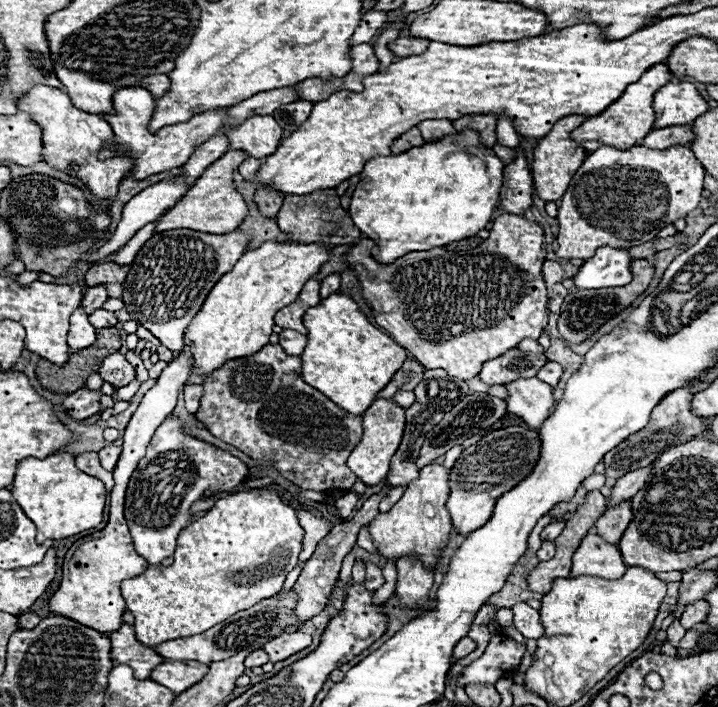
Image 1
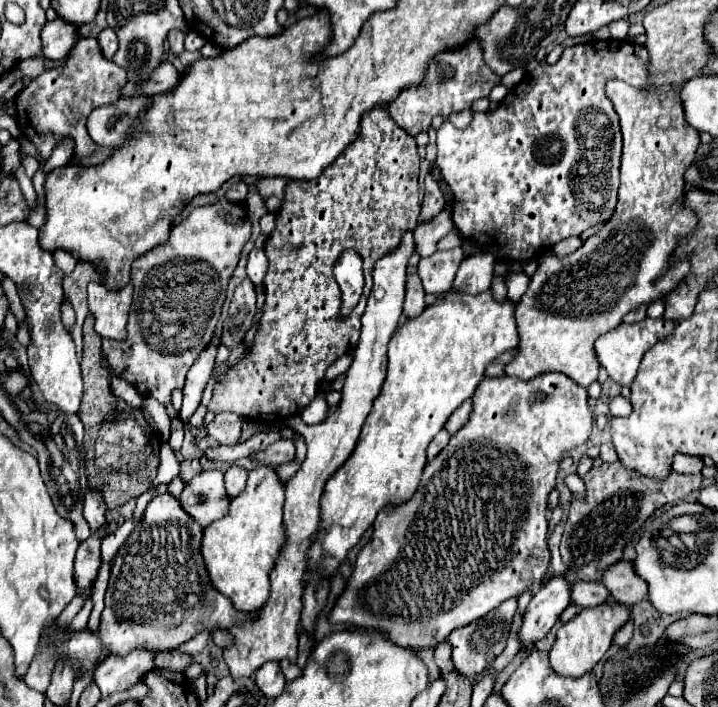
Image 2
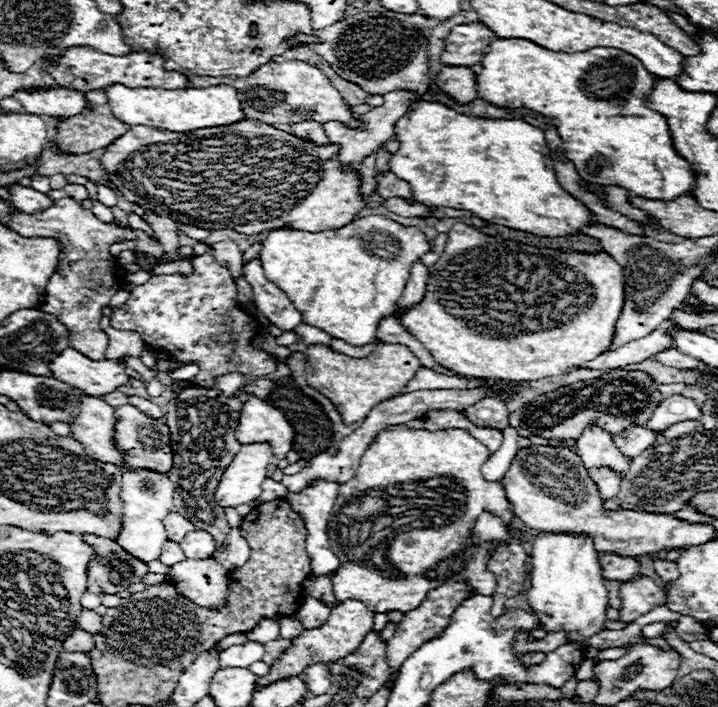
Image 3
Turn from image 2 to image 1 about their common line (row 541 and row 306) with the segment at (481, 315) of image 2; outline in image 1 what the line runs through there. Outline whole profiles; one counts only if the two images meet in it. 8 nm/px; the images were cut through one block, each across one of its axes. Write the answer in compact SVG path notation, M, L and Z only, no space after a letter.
M330 294L318 306L308 308L304 320L308 328L308 344L302 352L304 380L340 408L358 416L364 414L408 358L406 348L374 328L348 294Z

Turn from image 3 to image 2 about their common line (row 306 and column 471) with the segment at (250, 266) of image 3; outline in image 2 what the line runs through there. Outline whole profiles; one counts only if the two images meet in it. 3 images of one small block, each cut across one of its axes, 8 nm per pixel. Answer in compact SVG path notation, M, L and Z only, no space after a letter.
M488 252L472 254L470 258L466 258L460 264L452 290L462 292L462 294L486 292L490 288L492 276L494 276L494 264L496 264L496 258Z

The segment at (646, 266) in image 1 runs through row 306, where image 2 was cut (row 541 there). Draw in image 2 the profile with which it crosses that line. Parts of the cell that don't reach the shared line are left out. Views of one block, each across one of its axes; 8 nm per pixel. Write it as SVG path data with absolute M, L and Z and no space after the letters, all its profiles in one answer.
M618 460L612 464L604 462L600 468L592 468L582 476L582 480L586 492L582 498L580 496L572 498L568 520L560 542L560 552L572 576L588 582L598 582L602 578L602 572L612 562L620 560L626 542L646 522L646 518L656 508L670 502L678 502L686 494L700 490L702 474L682 476L672 472L666 480L654 480L626 468Z

